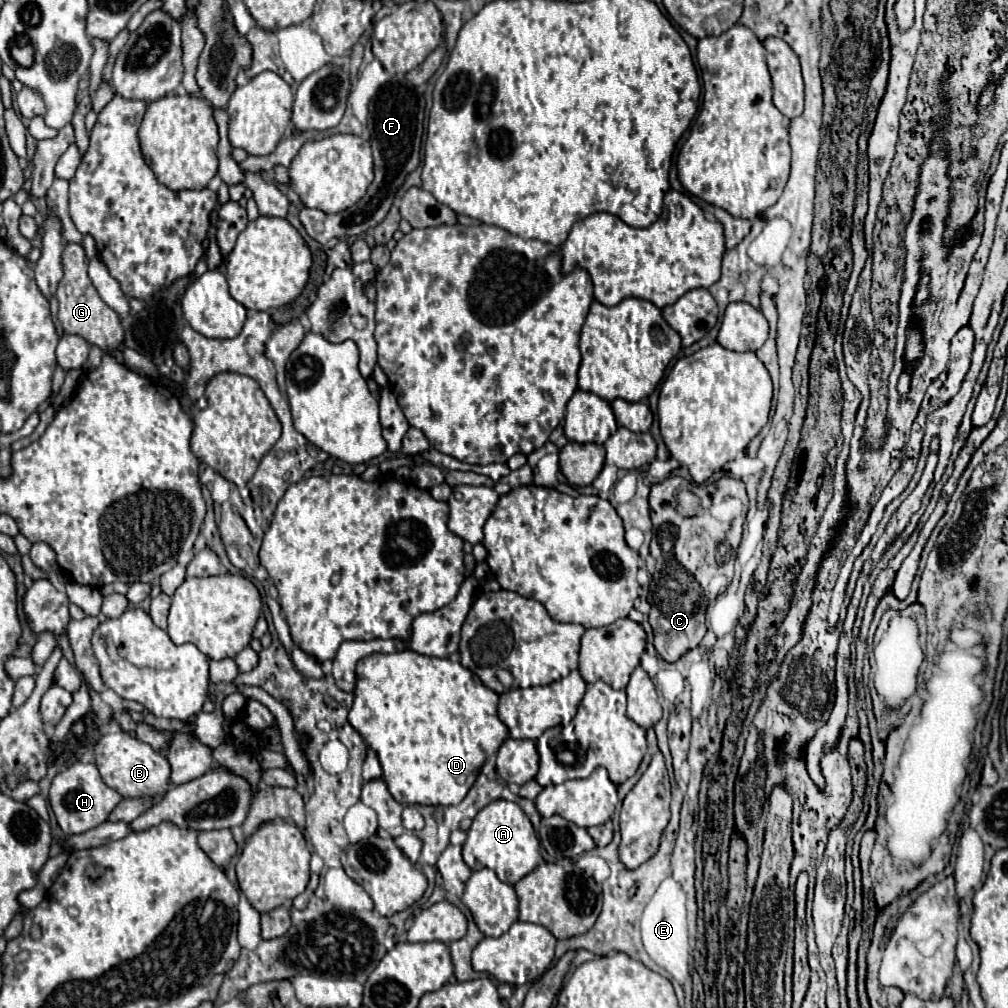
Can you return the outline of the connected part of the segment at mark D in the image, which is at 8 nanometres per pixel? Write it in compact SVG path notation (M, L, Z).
M409 649L391 655L373 653L357 663L357 689L349 723L379 755L383 779L399 803L459 805L475 783L483 763L509 737L509 729L497 717L497 703L499 695L481 685L479 677L461 663L419 655Z

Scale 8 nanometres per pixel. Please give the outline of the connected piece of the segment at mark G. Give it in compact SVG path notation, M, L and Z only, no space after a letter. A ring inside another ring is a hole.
M69 243L63 253L63 271L65 277L59 281L57 287L57 299L59 299L59 323L65 333L79 335L87 339L91 345L97 345L101 351L115 349L123 343L123 325L121 317L99 297L97 289L93 287L89 275L87 275L87 257L81 245Z

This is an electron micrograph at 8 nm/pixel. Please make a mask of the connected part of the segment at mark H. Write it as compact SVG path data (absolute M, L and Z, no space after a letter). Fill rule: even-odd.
M81 761L73 763L67 769L63 769L61 773L57 773L53 783L51 783L51 791L49 791L51 809L53 809L53 813L57 817L57 823L63 829L65 835L85 833L85 831L105 823L109 813L115 809L115 805L121 799L123 797L115 789L105 785L105 781L101 779L95 763L81 763Z

